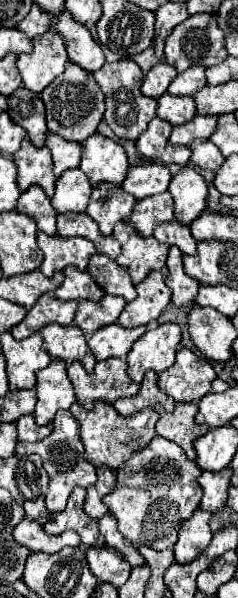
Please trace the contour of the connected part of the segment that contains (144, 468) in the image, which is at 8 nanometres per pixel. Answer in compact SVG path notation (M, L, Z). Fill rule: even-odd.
M155 437L153 443L117 469L117 487L103 497L103 503L109 507L109 513L117 517L119 533L125 539L131 539L135 547L147 545L159 551L171 549L181 523L199 507L199 499L203 495L197 485L199 475L199 465L187 459L175 443Z

